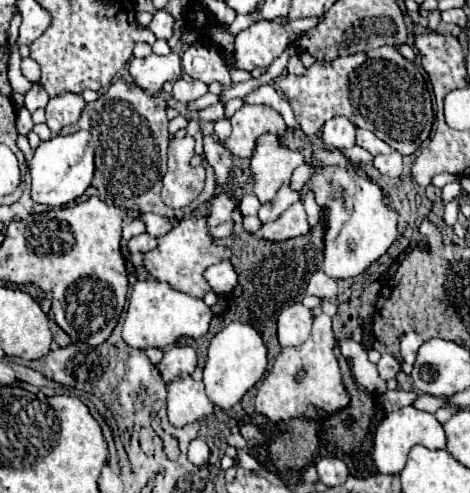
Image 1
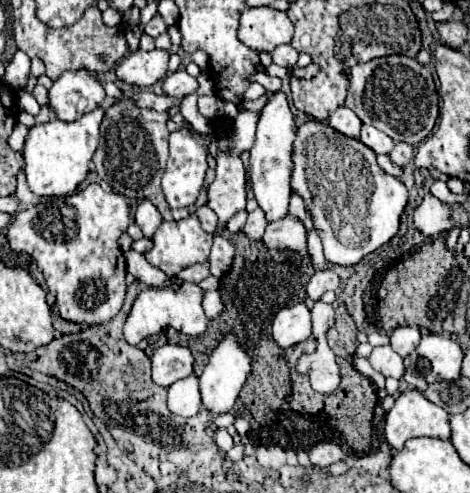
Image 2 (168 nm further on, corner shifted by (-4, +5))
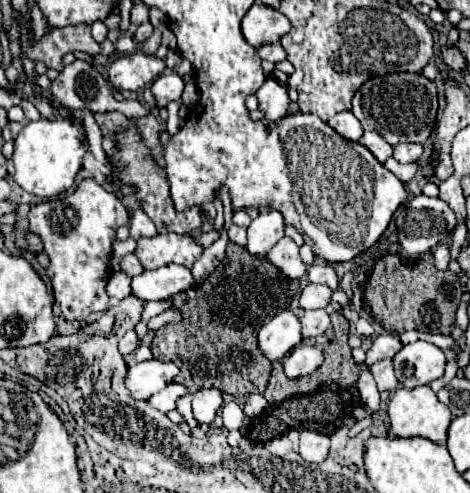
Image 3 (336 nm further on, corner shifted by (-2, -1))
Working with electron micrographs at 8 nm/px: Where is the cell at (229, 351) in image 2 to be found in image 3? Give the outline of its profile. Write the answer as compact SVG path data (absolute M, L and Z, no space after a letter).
M216 386L202 388L194 394L192 400L192 412L198 424L210 424L216 416L216 412L222 408L222 390Z

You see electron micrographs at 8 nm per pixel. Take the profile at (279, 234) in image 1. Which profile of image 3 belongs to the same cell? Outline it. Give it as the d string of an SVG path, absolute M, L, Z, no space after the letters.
M284 236L278 244L274 244L274 248L268 252L266 258L288 278L302 278L306 274L306 266L300 260L298 246L288 236Z

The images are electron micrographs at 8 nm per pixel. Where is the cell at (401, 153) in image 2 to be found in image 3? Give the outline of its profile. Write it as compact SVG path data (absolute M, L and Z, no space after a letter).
M398 144L394 148L394 158L402 164L416 162L422 156L422 144Z

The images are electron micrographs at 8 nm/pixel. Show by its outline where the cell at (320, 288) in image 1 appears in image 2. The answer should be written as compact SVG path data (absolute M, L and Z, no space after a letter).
M316 270L314 276L310 278L306 290L312 300L318 300L326 290L336 290L340 286L340 278L332 270Z

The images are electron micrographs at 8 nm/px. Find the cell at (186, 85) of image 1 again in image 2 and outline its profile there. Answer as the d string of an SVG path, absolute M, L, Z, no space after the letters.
M178 70L178 72L166 76L162 88L164 88L164 94L182 98L182 96L188 96L188 94L196 92L198 82L196 82L196 78L190 76L186 70Z

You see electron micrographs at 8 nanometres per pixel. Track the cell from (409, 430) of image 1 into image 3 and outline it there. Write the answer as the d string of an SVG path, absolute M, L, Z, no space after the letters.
M418 386L412 390L400 388L390 396L390 404L388 404L388 416L390 416L390 434L392 436L422 436L428 438L436 444L446 444L446 432L448 426L452 422L452 412L450 408L446 408L446 404L442 404L436 396L436 392L432 392L432 388L426 386Z

